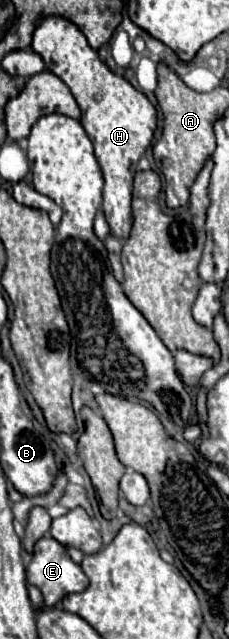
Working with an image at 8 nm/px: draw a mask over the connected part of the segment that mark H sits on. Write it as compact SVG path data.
M45 17L33 33L31 49L39 53L45 67L55 73L71 89L81 109L81 125L93 141L95 155L103 169L103 211L111 227L111 233L127 239L133 215L131 215L131 185L137 171L137 163L153 141L157 127L157 111L151 101L137 91L127 79L115 75L101 59L95 49L87 43L81 29L63 17Z

